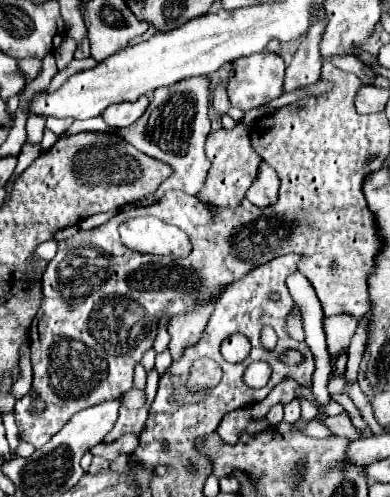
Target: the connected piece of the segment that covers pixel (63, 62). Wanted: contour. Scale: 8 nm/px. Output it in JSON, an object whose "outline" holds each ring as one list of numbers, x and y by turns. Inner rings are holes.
{"outline":[[70,37,64,38,61,46,56,50,55,56,58,70,63,70,69,61,74,58,74,52,77,48,76,42]]}

